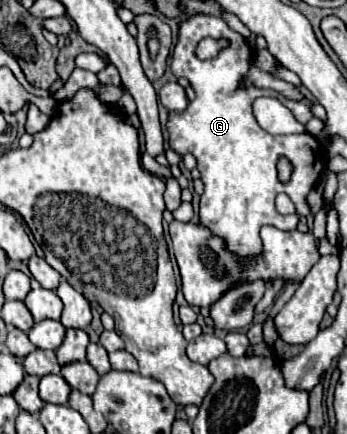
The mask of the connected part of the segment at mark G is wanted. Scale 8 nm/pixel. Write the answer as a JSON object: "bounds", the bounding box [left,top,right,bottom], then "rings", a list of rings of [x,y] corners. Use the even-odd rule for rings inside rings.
{"bounds":[167,16,327,266],"rings":[[[193,16],[181,22],[179,40],[173,48],[171,70],[175,76],[185,76],[193,90],[195,100],[189,102],[183,112],[169,112],[167,132],[169,132],[169,148],[177,154],[193,154],[197,160],[197,170],[201,172],[201,180],[205,184],[205,192],[201,194],[199,218],[201,224],[219,236],[225,242],[225,248],[237,256],[245,266],[255,264],[263,254],[259,230],[269,224],[279,230],[295,230],[299,218],[309,214],[309,206],[305,204],[307,192],[319,180],[319,176],[327,168],[327,154],[323,144],[311,134],[289,134],[289,136],[273,136],[265,132],[253,112],[251,104],[257,96],[273,96],[281,104],[285,104],[297,122],[309,122],[313,118],[311,106],[307,100],[291,100],[275,90],[237,90],[239,80],[247,74],[251,48],[247,40],[233,32],[225,20],[215,16]],[[201,38],[227,38],[229,46],[225,46],[217,58],[197,60],[195,46]],[[285,156],[291,166],[291,178],[287,182],[279,180],[277,162]],[[279,192],[289,194],[297,212],[293,216],[281,216],[275,210],[275,196]]]}

